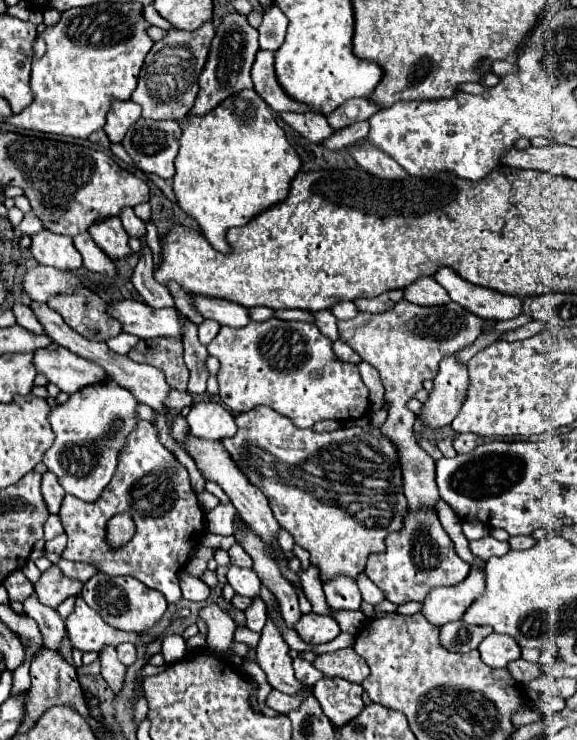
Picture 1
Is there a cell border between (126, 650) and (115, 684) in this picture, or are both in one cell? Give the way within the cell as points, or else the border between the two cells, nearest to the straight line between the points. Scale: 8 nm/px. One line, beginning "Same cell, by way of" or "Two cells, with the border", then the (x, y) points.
Two cells, with the border (116, 646), (118, 658), (121, 660), (121, 663), (126, 666)

